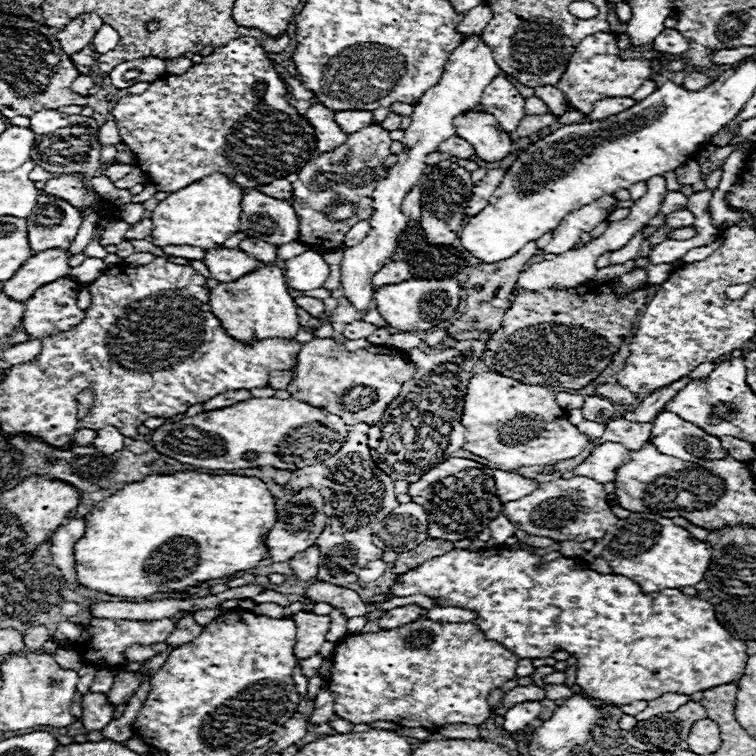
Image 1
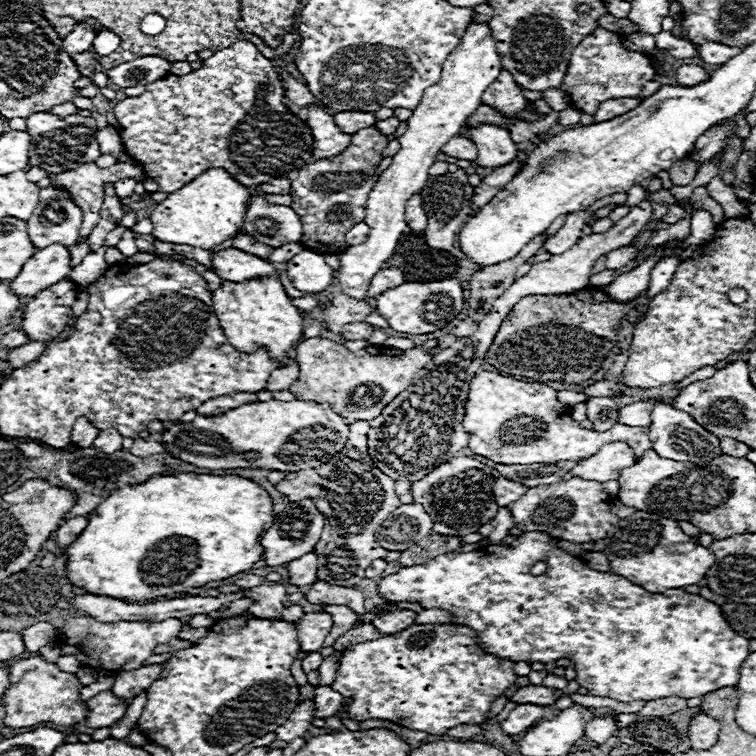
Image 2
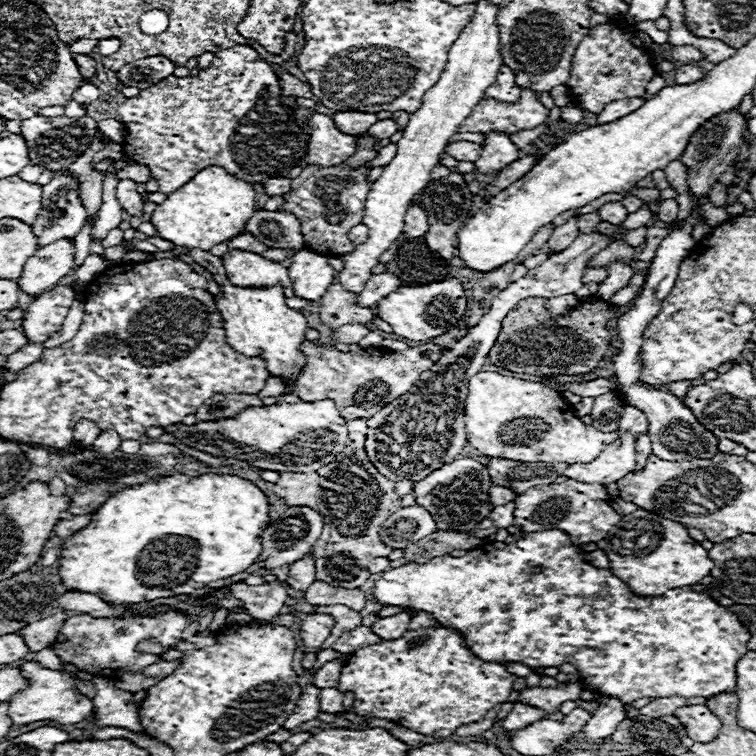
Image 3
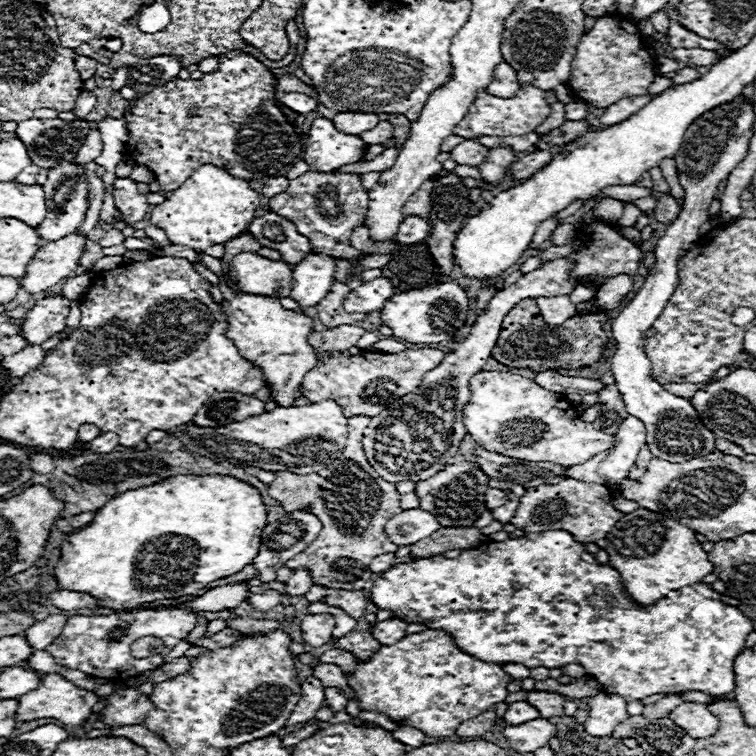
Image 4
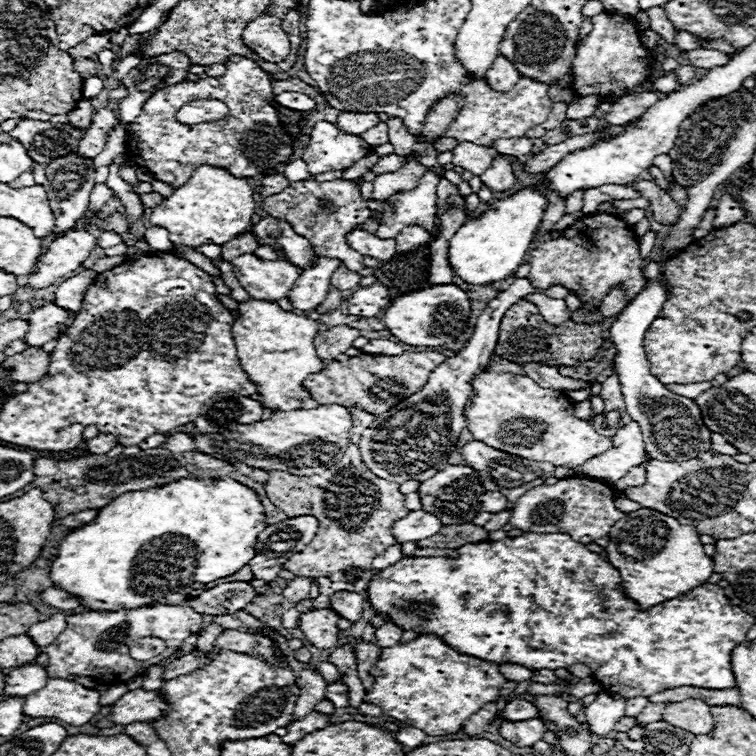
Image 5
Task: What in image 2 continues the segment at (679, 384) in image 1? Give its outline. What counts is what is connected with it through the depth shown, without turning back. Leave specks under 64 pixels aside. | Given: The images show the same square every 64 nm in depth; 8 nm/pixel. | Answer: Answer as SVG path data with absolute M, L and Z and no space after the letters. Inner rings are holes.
M652 400L632 402L620 408L618 422L628 426L650 426L650 412L652 412Z

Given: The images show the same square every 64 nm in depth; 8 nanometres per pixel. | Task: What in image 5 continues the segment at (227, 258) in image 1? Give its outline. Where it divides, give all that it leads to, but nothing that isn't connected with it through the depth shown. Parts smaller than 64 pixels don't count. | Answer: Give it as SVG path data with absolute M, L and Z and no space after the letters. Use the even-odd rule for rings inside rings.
M244 254L232 260L242 288L256 300L276 302L288 298L300 268L284 260L260 260L254 254Z

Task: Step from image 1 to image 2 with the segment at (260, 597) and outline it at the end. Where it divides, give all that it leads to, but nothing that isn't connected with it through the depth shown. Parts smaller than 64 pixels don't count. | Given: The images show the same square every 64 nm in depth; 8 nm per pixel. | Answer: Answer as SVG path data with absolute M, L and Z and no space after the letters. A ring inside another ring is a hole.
M242 598L231 602L229 607L225 611L214 611L209 615L214 619L224 619L235 615L243 615L247 612L250 604L252 604L252 600L250 600L249 598Z

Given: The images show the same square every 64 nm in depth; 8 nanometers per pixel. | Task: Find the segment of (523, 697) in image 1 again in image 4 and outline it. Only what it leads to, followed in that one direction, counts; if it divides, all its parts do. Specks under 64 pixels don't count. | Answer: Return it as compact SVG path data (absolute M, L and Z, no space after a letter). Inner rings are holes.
M530 690L528 692L528 704L532 704L542 718L554 718L554 716L564 716L564 702L566 698L554 692L536 692Z

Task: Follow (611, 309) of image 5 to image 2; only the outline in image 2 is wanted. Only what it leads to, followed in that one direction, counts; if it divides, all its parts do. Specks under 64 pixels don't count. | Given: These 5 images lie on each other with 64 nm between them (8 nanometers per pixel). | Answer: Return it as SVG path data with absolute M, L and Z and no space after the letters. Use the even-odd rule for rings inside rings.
M632 244L624 246L624 248L618 248L618 250L614 250L606 256L606 268L608 270L620 270L634 258L634 254L636 254L636 248Z

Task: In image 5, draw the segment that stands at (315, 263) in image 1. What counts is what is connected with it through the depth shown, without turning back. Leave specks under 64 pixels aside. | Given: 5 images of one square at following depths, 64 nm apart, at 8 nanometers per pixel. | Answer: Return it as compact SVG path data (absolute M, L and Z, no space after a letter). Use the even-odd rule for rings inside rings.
M320 256L316 266L306 268L298 276L296 286L292 288L292 292L288 296L292 306L302 312L316 310L322 304L322 300L326 298L326 294L330 290L330 276L338 266L340 266L340 260L328 260L328 258Z

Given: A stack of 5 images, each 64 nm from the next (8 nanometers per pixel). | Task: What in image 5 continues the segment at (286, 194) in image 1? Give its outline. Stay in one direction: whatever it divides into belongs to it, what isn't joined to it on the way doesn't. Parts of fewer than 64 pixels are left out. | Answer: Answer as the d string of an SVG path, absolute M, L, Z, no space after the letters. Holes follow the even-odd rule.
M272 174L272 176L266 176L264 182L262 182L262 188L260 188L260 194L266 198L266 196L272 196L276 192L282 192L284 188L288 188L288 178L284 174Z

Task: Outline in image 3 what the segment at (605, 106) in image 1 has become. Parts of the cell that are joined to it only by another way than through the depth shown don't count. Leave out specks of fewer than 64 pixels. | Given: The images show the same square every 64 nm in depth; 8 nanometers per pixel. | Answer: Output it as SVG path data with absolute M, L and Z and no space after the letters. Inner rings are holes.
M640 98L640 100L614 100L598 114L598 124L608 124L610 120L618 120L620 116L628 116L636 108L640 108L642 104L644 104L644 98Z

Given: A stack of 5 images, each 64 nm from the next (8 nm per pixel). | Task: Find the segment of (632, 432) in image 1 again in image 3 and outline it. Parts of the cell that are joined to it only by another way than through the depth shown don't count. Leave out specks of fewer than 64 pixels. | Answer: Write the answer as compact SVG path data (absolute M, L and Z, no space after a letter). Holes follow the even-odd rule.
M482 370L470 380L470 394L464 408L468 442L480 450L482 456L496 456L518 462L578 464L594 460L608 444L618 438L618 430L606 434L594 430L592 426L584 426L584 422L576 418L568 406L570 404L564 402L560 392L554 392L540 382L528 382ZM540 408L550 408L550 412L542 412L540 416ZM646 434L640 436L640 440L636 442L636 450L638 450L638 458L642 460L642 464L646 464L648 456L652 454L652 446L650 446L650 440L648 440Z

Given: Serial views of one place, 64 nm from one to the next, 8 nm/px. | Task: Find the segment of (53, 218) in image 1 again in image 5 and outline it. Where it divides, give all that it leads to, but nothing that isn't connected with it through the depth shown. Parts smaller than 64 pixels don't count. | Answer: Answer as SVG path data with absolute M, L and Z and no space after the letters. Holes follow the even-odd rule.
M78 150L68 154L68 156L54 158L50 164L46 164L46 182L44 182L44 186L50 188L48 190L48 200L50 200L52 212L56 214L58 232L72 230L76 220L88 208L88 198L90 198L90 192L94 188L94 170L96 170L96 166L94 166L92 158L82 156Z

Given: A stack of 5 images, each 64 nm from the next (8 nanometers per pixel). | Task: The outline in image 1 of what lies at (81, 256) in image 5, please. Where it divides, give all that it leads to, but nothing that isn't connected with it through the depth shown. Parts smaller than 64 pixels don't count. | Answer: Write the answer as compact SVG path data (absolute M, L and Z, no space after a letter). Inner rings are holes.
M50 248L48 252L34 254L28 262L20 266L12 280L4 282L4 292L18 302L24 302L40 288L40 284L50 284L60 276L68 276L68 252L60 248Z

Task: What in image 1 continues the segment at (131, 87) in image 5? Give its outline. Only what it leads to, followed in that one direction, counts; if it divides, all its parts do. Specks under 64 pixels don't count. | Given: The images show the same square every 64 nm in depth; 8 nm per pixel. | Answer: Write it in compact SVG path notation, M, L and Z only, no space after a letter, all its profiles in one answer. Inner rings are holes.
M144 58L144 60L130 60L118 64L108 76L116 88L128 88L136 82L154 82L166 74L166 62L160 58Z

